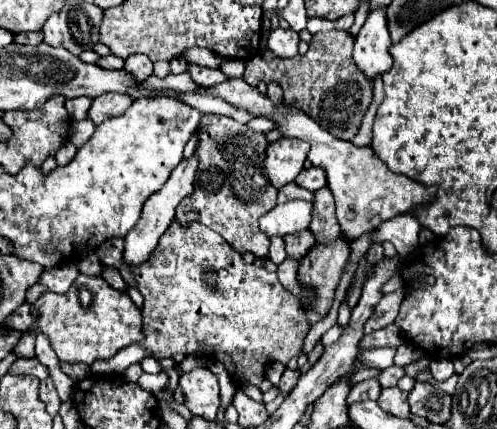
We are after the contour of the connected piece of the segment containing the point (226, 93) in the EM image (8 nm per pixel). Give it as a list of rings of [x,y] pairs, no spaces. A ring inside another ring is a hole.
[[[229,78],[229,80],[225,80],[223,84],[219,84],[219,88],[211,88],[211,92],[207,92],[207,94],[221,96],[223,100],[227,100],[229,104],[235,104],[237,108],[249,108],[249,112],[253,112],[255,116],[269,116],[271,120],[275,120],[275,122],[279,124],[279,130],[283,132],[283,136],[299,138],[299,140],[305,140],[305,142],[309,142],[309,144],[311,144],[309,160],[311,160],[311,164],[313,164],[313,166],[321,166],[321,168],[325,168],[325,172],[327,172],[327,188],[331,190],[331,194],[333,194],[333,198],[335,198],[335,214],[337,214],[337,222],[339,222],[339,226],[341,226],[341,238],[343,238],[343,240],[347,240],[347,242],[357,240],[361,234],[371,232],[371,230],[373,230],[373,228],[377,228],[381,222],[385,222],[385,220],[389,220],[389,218],[393,218],[393,216],[397,216],[397,214],[411,214],[411,212],[415,212],[415,208],[421,204],[421,198],[429,198],[429,202],[435,198],[435,192],[437,192],[437,188],[435,188],[435,186],[423,186],[423,184],[419,184],[419,182],[415,182],[415,180],[411,180],[411,178],[407,178],[407,176],[403,176],[403,174],[395,174],[395,172],[391,172],[391,170],[389,170],[389,168],[387,168],[387,166],[385,166],[385,164],[383,164],[383,162],[375,156],[375,152],[373,152],[371,148],[357,148],[357,146],[353,146],[351,142],[345,142],[345,140],[339,140],[339,138],[335,138],[335,136],[331,136],[327,130],[319,128],[319,124],[315,124],[315,120],[311,120],[309,116],[303,116],[303,112],[291,112],[291,108],[283,108],[283,104],[273,106],[273,102],[269,100],[269,96],[261,96],[257,88],[251,88],[251,86],[249,86],[249,84],[245,84],[241,78]]]

